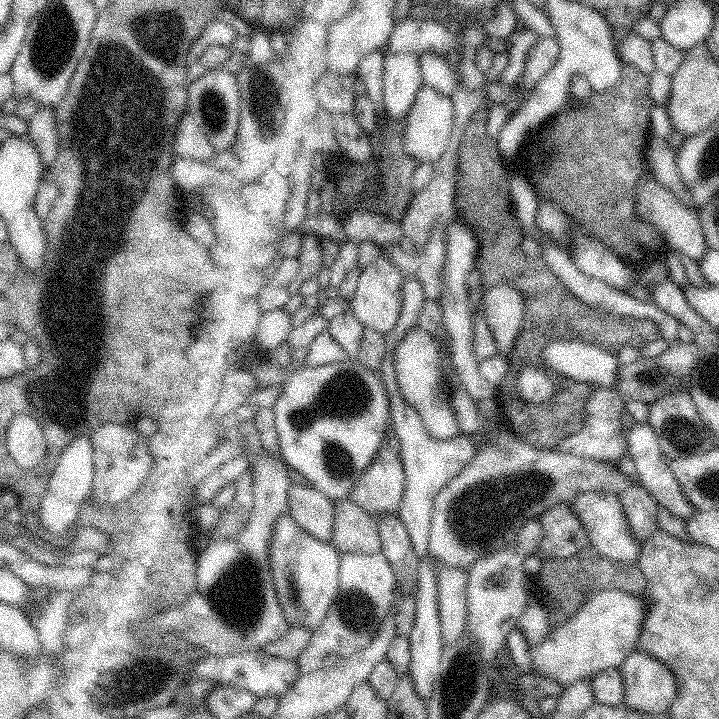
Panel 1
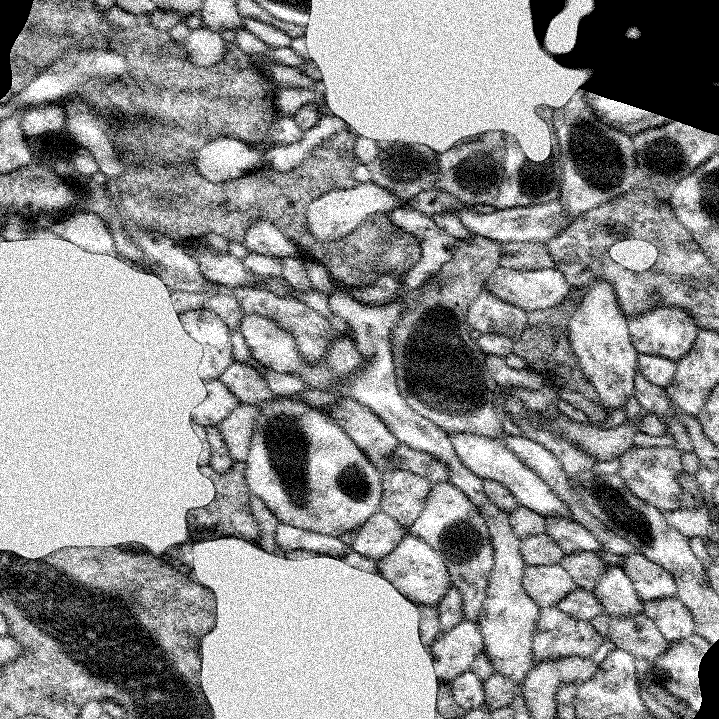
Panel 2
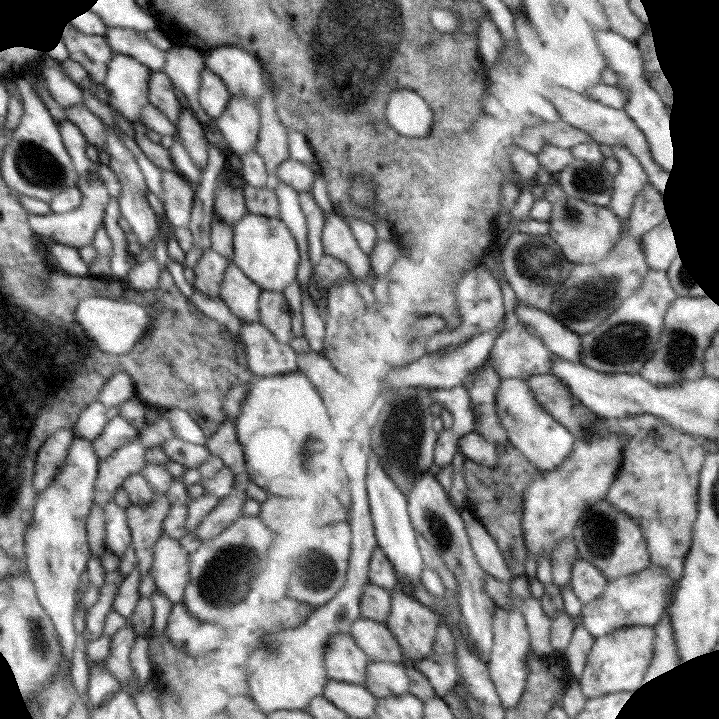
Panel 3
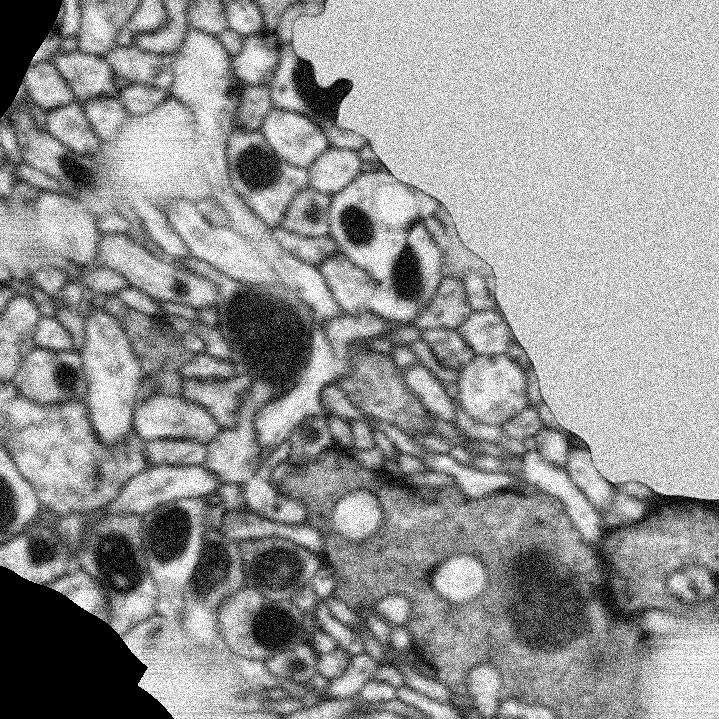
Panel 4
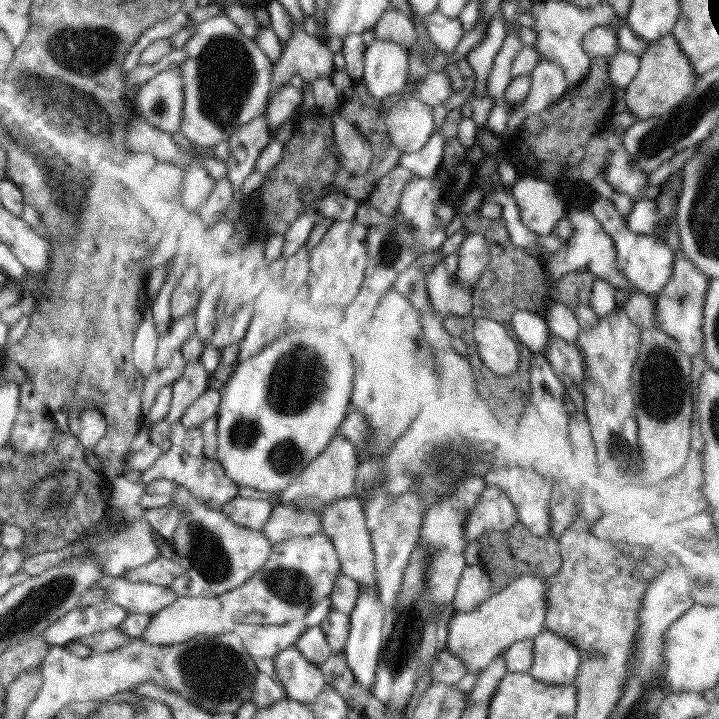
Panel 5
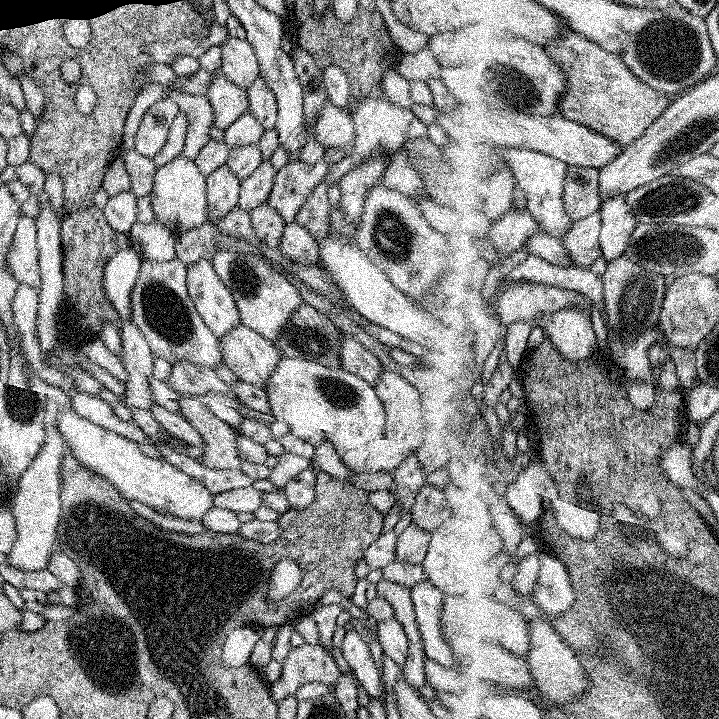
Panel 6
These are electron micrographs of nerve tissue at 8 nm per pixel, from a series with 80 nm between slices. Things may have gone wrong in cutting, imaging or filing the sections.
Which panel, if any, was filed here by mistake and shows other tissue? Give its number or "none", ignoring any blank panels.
none

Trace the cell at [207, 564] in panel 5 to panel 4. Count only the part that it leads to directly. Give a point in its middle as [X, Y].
[298, 140]

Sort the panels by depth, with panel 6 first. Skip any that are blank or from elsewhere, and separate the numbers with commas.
6, 3, 4, 2, 1, 5

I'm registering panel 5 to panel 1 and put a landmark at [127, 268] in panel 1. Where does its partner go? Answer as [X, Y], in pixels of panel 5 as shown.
[101, 245]

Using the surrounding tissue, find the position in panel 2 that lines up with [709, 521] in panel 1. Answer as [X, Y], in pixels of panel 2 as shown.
[563, 202]

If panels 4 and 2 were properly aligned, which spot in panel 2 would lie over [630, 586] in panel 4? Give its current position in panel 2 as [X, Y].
[61, 149]

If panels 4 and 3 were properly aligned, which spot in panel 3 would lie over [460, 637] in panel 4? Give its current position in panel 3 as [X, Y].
[435, 66]

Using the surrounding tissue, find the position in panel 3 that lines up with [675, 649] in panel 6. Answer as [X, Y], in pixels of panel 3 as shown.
[331, 47]

